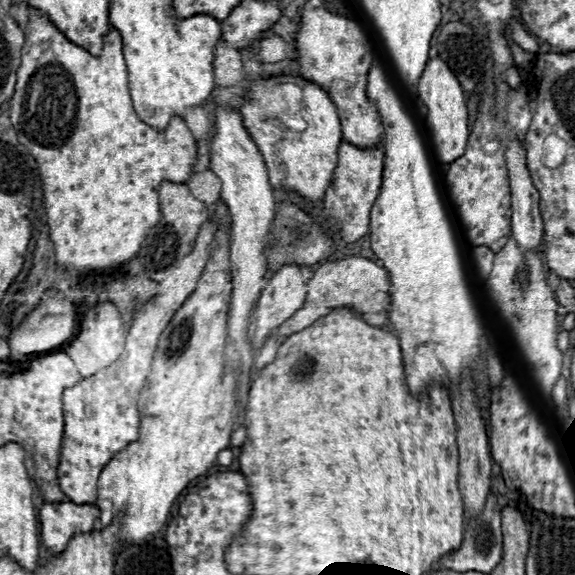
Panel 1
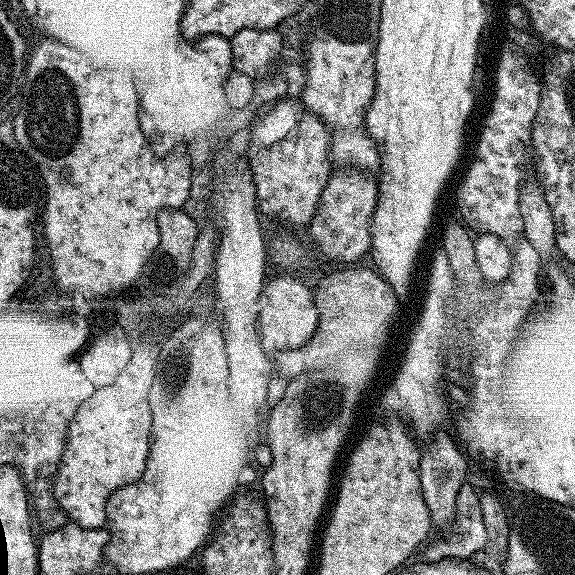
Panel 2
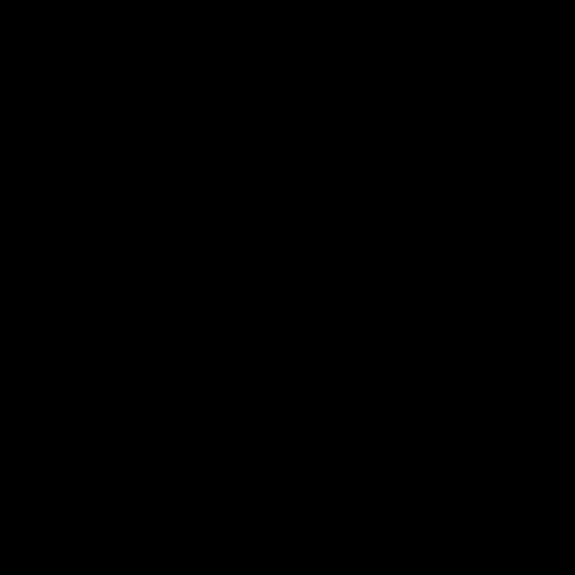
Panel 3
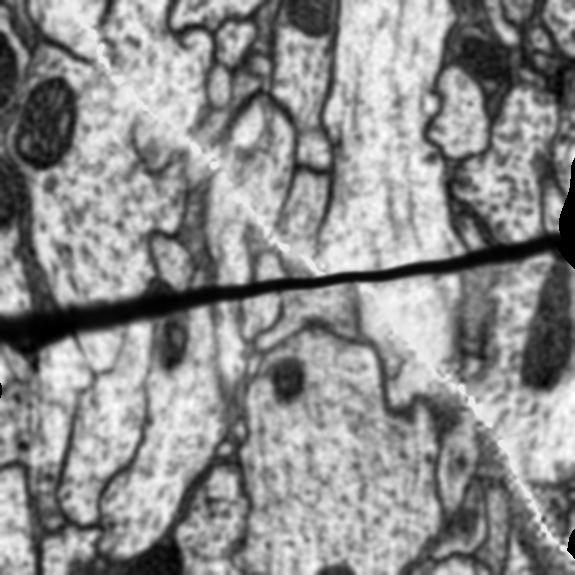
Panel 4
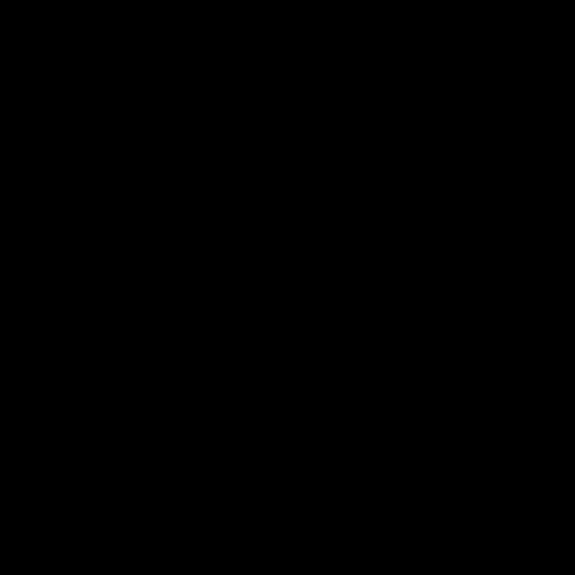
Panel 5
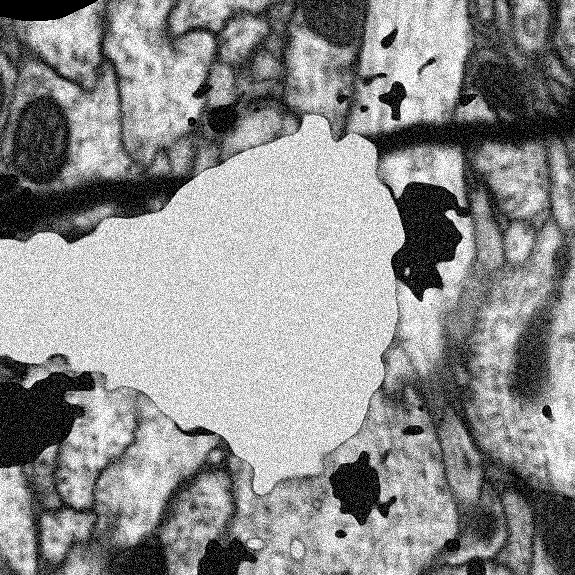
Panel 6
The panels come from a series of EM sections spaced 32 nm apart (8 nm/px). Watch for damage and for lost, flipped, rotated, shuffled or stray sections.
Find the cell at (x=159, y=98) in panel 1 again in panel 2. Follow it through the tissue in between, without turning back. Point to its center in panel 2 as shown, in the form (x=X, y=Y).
(x=179, y=81)

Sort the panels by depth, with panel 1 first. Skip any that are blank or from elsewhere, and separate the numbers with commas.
1, 6, 4, 2

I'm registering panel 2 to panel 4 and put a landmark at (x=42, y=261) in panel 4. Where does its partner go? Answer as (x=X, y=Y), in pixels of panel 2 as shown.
(x=51, y=232)

